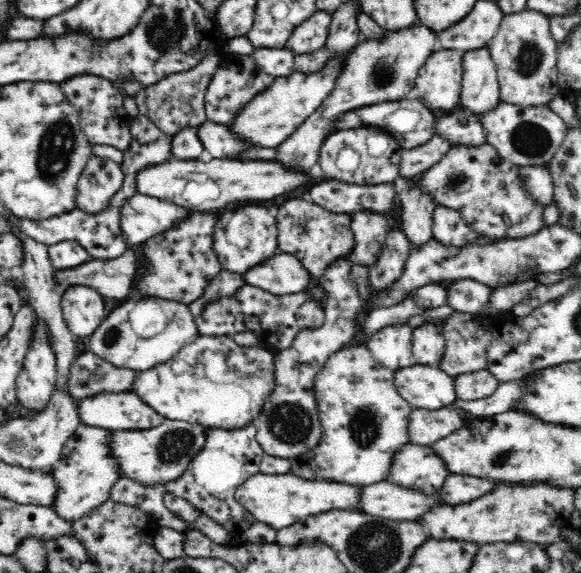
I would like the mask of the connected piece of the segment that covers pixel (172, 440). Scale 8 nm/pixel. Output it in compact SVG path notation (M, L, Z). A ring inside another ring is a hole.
M166 419L160 427L148 430L119 430L112 432L111 453L121 475L133 479L141 487L168 485L188 469L192 459L204 448L207 431L203 425Z

